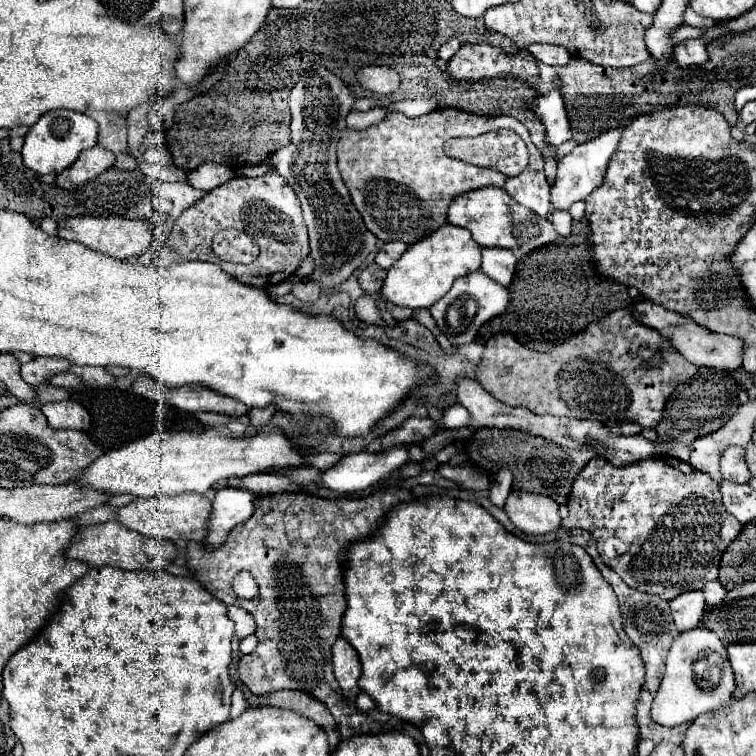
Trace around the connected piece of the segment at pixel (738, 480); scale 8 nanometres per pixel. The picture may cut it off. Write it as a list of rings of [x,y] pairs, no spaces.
[[[731,446],[721,456],[721,474],[725,480],[735,484],[747,484],[751,480],[751,474],[745,466],[745,448]]]

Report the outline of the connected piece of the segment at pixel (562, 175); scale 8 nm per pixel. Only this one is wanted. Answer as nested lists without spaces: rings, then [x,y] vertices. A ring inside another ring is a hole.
[[[615,128],[615,130],[605,132],[603,136],[597,136],[595,140],[583,142],[579,146],[575,146],[573,152],[569,152],[565,158],[559,160],[557,178],[555,178],[553,186],[551,186],[551,206],[553,208],[569,210],[569,206],[573,202],[583,200],[587,194],[591,194],[603,182],[603,176],[605,176],[605,170],[607,170],[607,162],[609,162],[609,158],[615,152],[617,142],[619,142],[619,130],[621,128]]]

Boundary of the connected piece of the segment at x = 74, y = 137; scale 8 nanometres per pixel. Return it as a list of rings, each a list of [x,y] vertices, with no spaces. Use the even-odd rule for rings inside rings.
[[[51,110],[39,118],[35,126],[29,128],[25,144],[21,150],[23,164],[37,174],[59,174],[69,168],[77,156],[97,144],[97,122],[75,110]]]

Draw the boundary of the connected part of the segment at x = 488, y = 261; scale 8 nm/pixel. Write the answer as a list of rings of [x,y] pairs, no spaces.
[[[483,248],[483,262],[481,272],[487,274],[497,284],[509,286],[513,272],[515,272],[517,258],[513,252],[505,252],[503,248]]]

